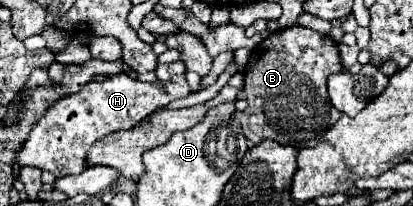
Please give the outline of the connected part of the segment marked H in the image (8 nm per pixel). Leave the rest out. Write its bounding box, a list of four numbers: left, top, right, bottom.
[17,73,191,177]

